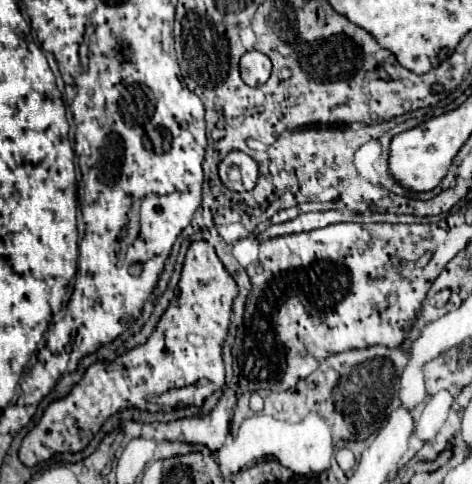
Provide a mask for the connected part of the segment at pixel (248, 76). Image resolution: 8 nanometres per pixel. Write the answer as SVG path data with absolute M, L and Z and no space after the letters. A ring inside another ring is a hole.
M258 50L246 52L240 60L240 74L248 86L262 86L270 78L270 58Z

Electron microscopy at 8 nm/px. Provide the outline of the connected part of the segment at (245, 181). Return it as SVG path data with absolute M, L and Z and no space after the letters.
M230 152L218 166L224 186L236 192L246 192L256 186L258 164L244 152Z

